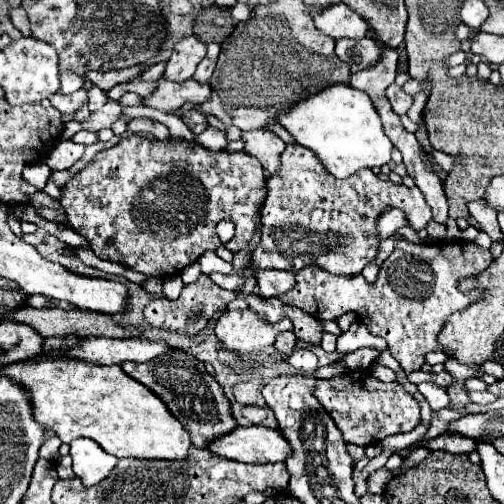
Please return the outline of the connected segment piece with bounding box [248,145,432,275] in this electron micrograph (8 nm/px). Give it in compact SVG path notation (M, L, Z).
M286 145L286 151L282 153L282 169L272 175L266 183L268 193L266 201L262 205L262 241L256 245L256 249L250 251L248 267L256 275L264 269L284 269L298 273L306 267L306 259L316 261L330 273L338 275L354 275L368 265L378 251L378 233L376 233L376 219L384 211L386 205L398 207L406 213L406 219L414 229L424 229L426 223L432 219L432 211L422 197L420 189L408 189L406 185L394 185L392 181L378 179L370 169L360 169L358 173L346 177L344 181L334 177L326 171L326 167L318 161L318 157L310 149L302 149L302 145Z

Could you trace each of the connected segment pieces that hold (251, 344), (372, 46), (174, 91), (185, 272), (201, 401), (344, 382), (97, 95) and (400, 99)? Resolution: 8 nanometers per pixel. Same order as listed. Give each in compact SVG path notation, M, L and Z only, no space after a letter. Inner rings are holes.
M224 311L216 323L216 337L220 343L238 353L242 361L258 355L260 351L274 347L276 337L292 329L290 319L282 319L276 325L260 321L254 311Z
M372 37L362 39L338 39L336 41L336 55L350 65L350 71L360 71L380 57L378 43Z
M194 77L184 83L162 79L158 89L144 99L144 105L160 109L164 113L174 113L184 103L206 103L210 99L210 93L210 83L200 83Z
M198 262L189 265L184 268L180 273L180 276L185 285L196 282L198 277L201 275L201 268Z
M184 349L168 351L162 357L156 357L146 363L134 363L126 361L120 365L132 379L140 381L148 389L152 389L170 409L174 417L180 419L180 423L190 431L192 441L198 449L206 449L212 441L232 433L238 427L238 421L232 415L232 405L222 389L222 385L210 375L202 361L198 361L196 355Z
M348 371L336 375L332 379L316 381L314 397L322 403L328 415L334 419L336 427L342 431L344 441L356 445L370 445L378 441L378 437L388 437L394 433L412 431L420 419L420 403L400 385L400 383L384 383L372 377L370 371Z
M92 85L92 87L88 89L88 109L90 109L90 111L98 111L98 109L102 109L106 103L108 103L106 93L104 93L100 87Z
M394 83L386 89L386 95L388 95L388 99L390 99L392 109L394 109L396 115L406 115L408 109L412 107L412 95L408 95L402 87L398 87Z

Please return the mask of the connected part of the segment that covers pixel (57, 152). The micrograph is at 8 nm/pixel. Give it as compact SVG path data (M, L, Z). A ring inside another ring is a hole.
M62 139L48 155L46 155L46 165L52 171L60 171L60 169L68 169L72 167L82 155L84 155L85 145L78 145L70 139Z

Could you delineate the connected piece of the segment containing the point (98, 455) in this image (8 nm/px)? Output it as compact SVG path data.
M86 437L74 439L70 443L70 457L76 477L80 477L86 487L92 487L108 477L108 473L118 463L114 455L108 455L96 441L90 441Z

